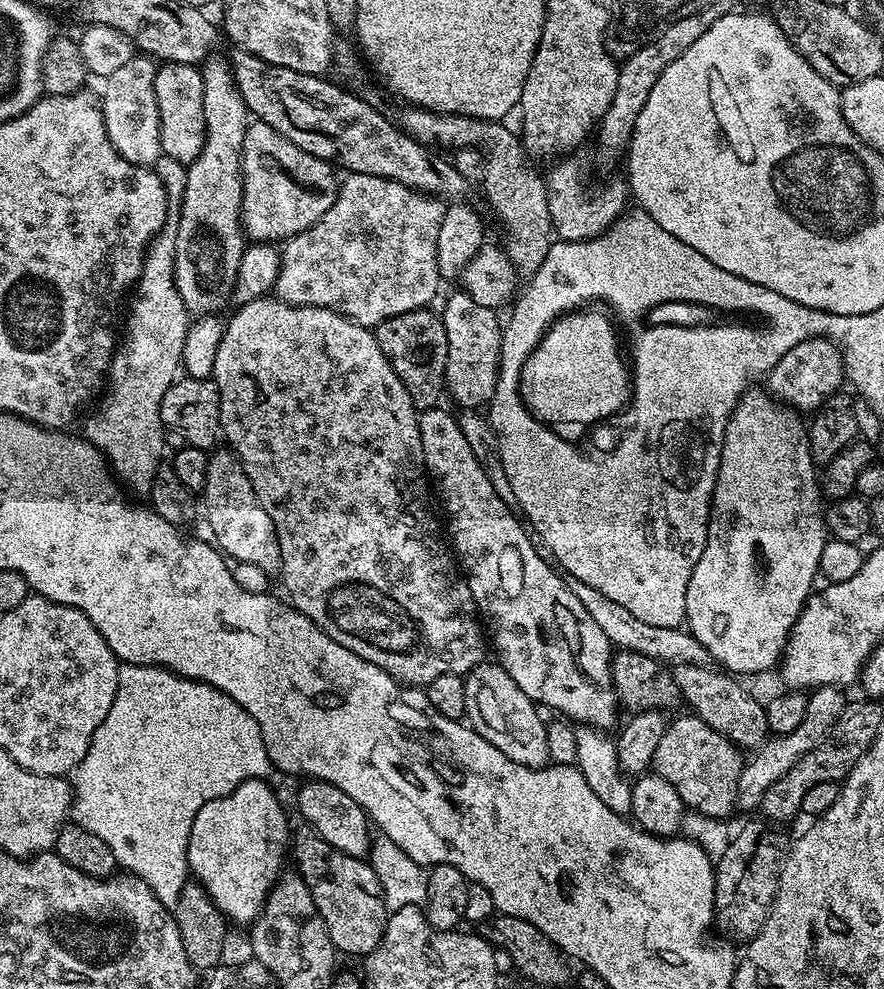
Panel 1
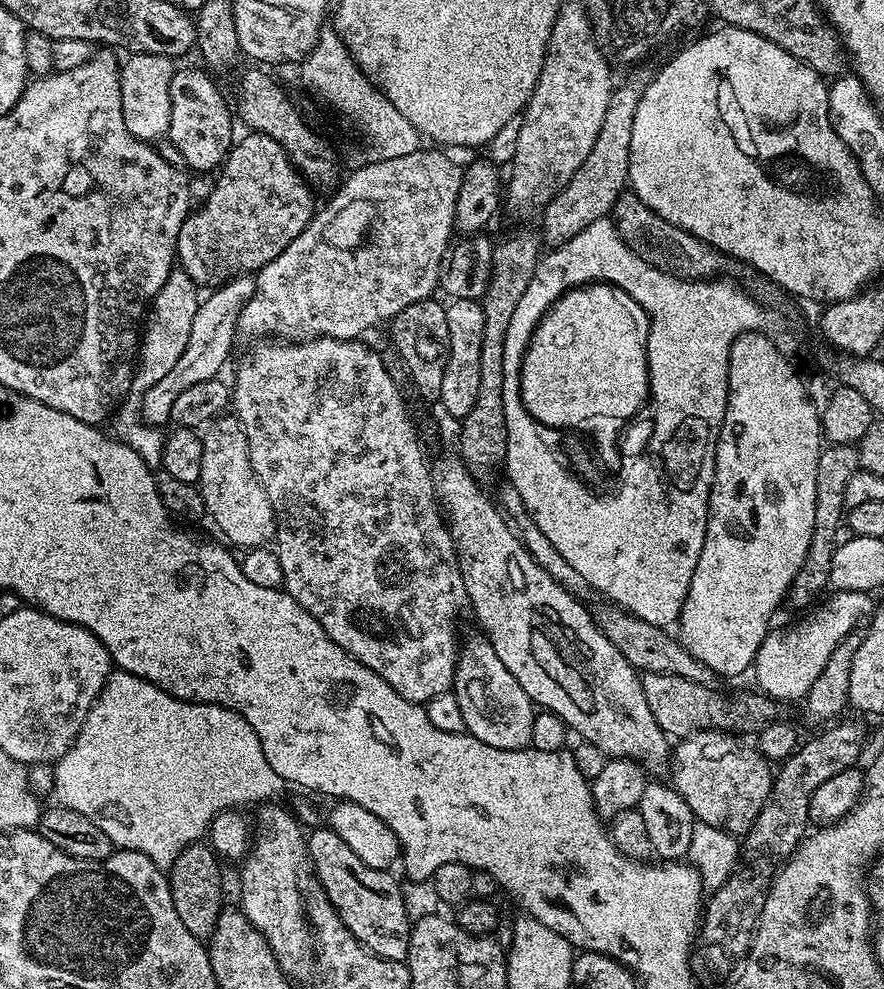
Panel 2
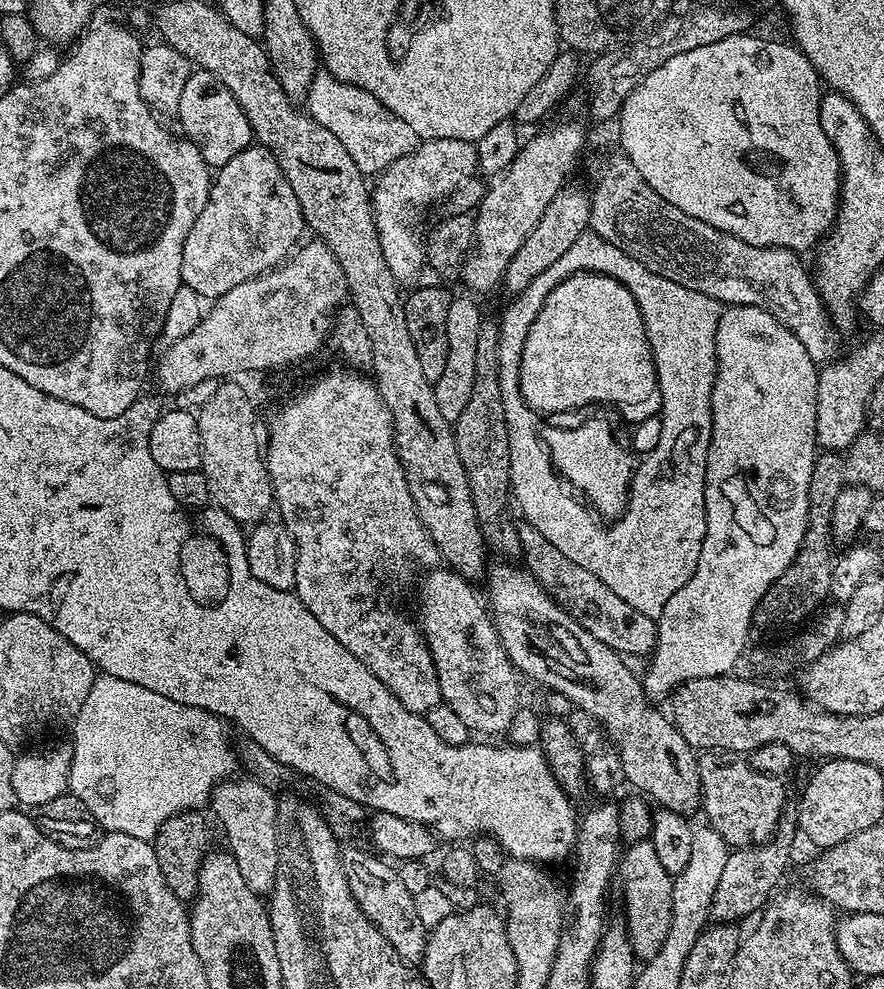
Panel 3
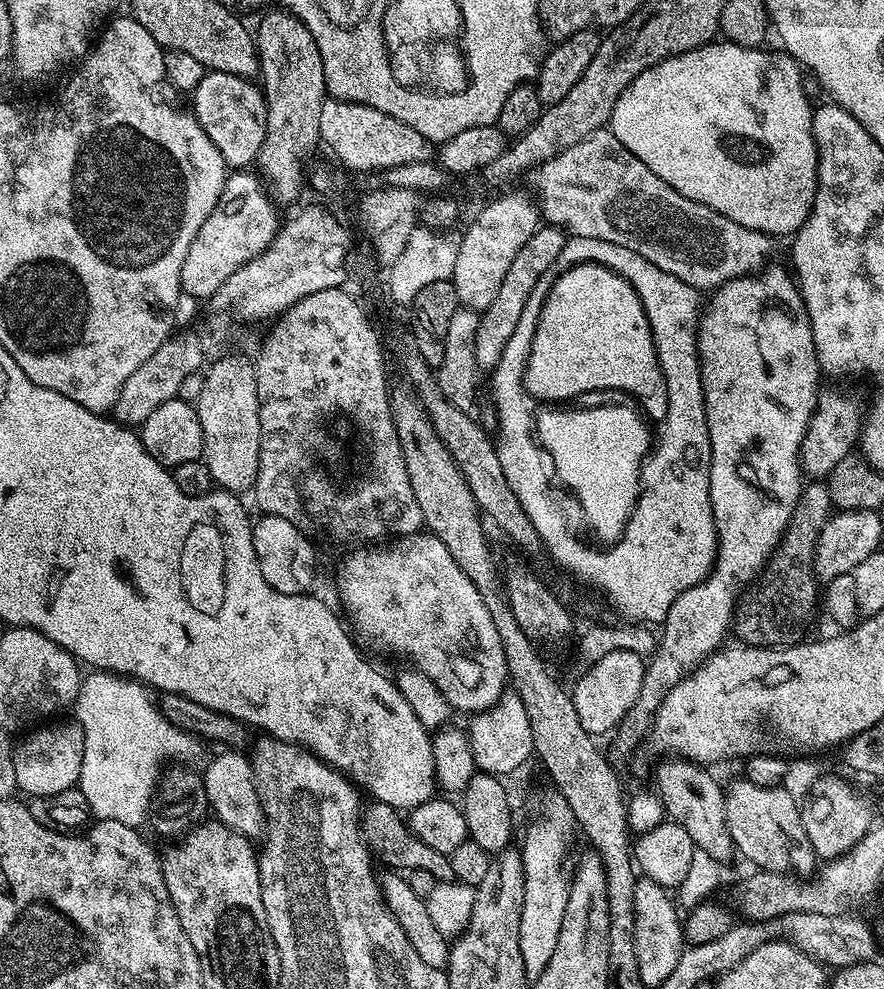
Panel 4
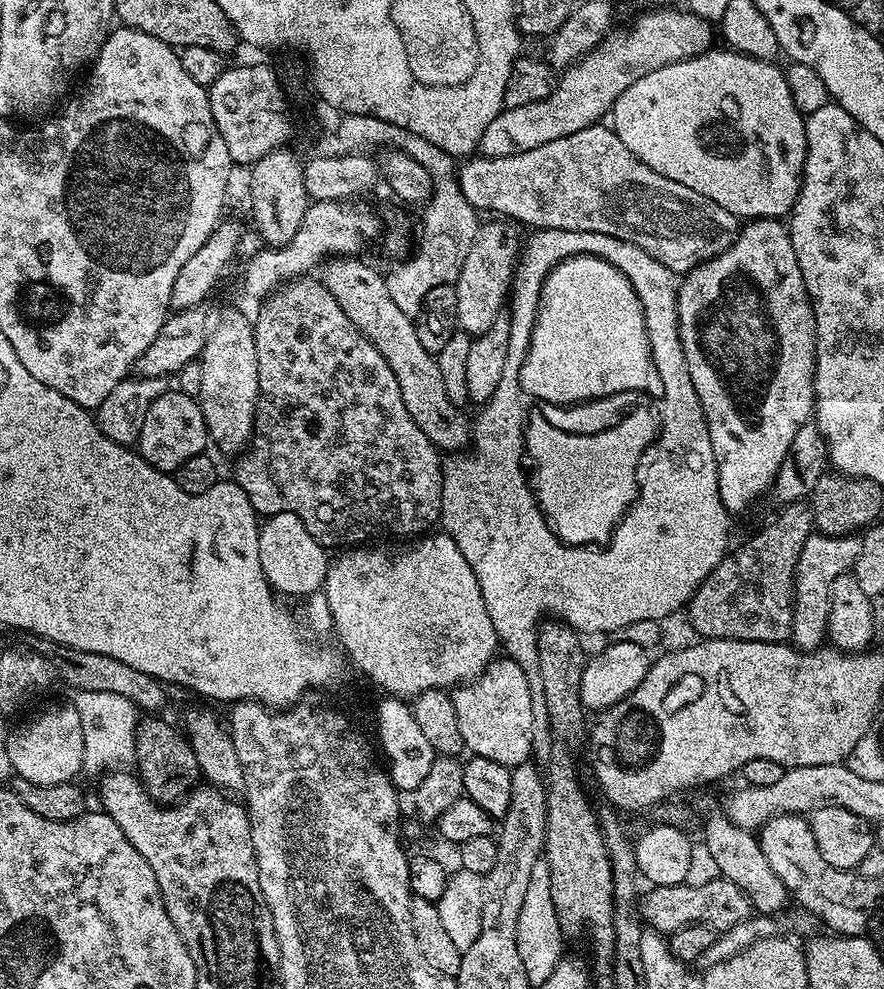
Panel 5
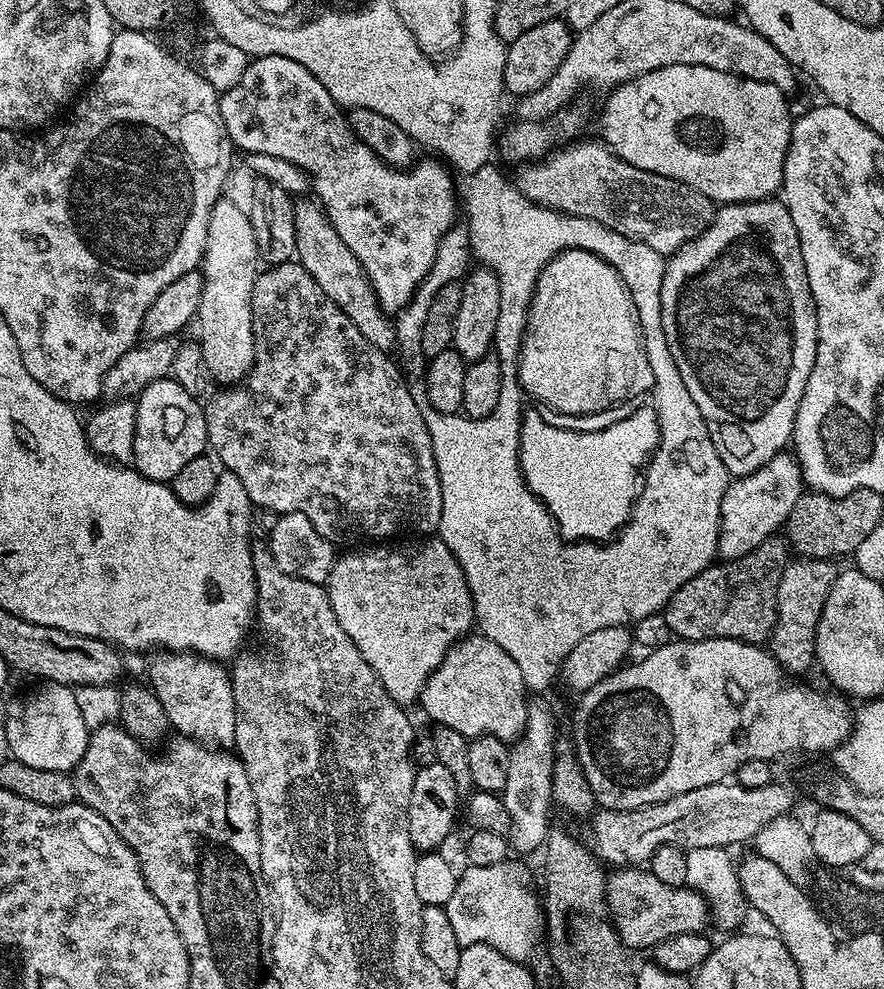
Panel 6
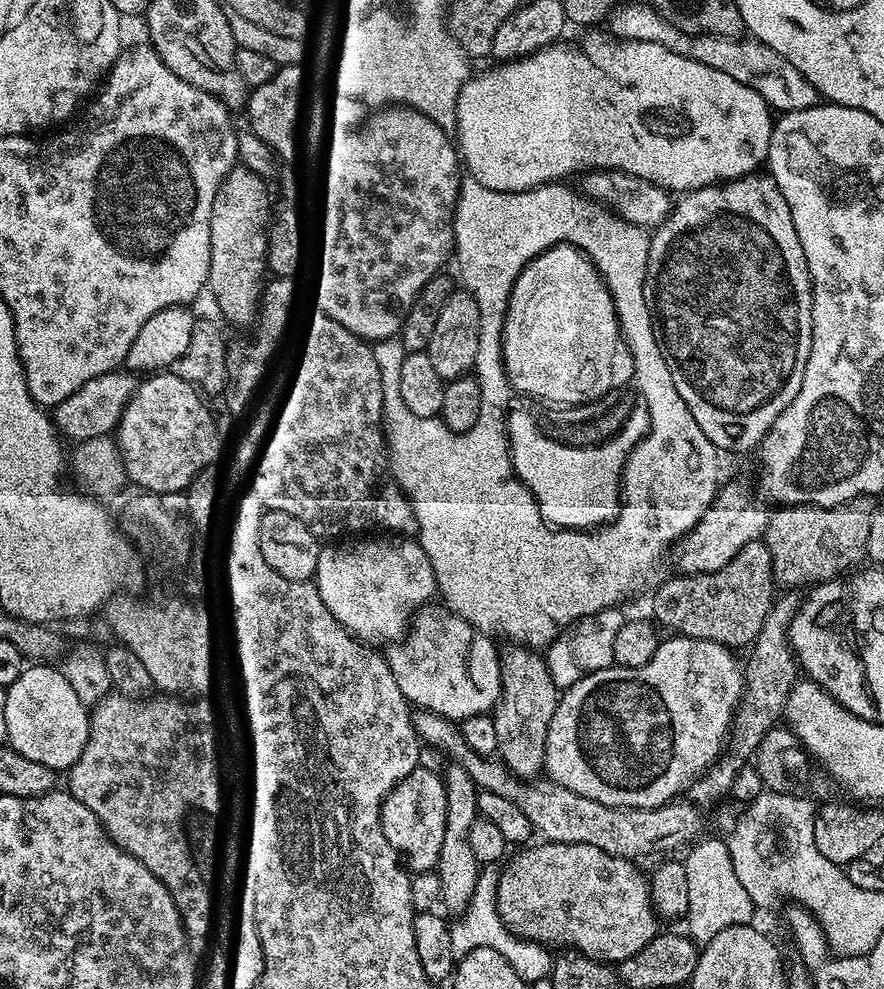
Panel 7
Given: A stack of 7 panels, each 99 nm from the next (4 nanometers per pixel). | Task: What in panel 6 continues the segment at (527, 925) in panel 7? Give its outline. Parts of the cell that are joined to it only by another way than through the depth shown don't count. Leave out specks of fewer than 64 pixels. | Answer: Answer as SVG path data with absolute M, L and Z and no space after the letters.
M620 866L613 872L616 873L611 873L608 876L608 914L625 948L651 950L656 947L658 942L662 942L666 938L674 938L674 934L694 934L695 932L704 932L709 927L708 902L702 894L698 894L693 888L666 886L666 882L660 881L652 871L644 866Z

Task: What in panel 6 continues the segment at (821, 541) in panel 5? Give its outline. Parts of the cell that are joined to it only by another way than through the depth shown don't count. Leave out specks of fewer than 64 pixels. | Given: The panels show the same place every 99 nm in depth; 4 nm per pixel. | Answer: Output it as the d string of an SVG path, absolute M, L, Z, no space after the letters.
M792 558L782 570L782 582L778 582L778 606L776 607L776 625L772 627L772 635L766 641L766 647L777 662L784 667L784 671L793 678L803 677L803 672L808 672L814 668L816 664L816 631L818 630L818 618L822 618L822 606L826 602L826 598L830 594L830 586L834 586L838 575L838 566L836 560L809 560L807 558Z

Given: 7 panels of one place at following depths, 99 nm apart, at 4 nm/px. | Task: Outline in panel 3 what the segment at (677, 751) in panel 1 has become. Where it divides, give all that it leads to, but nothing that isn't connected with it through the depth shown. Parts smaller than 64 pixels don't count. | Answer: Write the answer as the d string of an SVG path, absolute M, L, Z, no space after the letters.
M735 753L714 754L700 763L701 809L705 812L709 827L721 834L729 847L751 847L762 844L775 835L775 829L783 819L786 804L786 788L777 776L762 774L754 770L745 757Z

